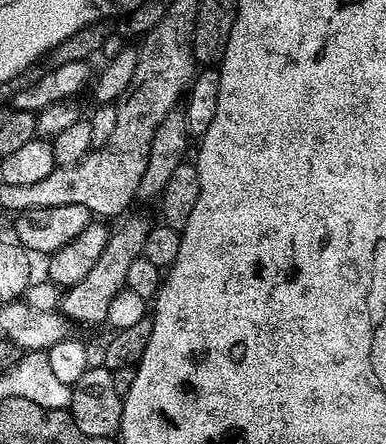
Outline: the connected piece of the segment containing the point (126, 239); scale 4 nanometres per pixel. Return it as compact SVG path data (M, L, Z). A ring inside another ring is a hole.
M125 218L117 231L113 230L106 241L106 249L102 249L102 254L98 256L98 261L94 261L94 266L90 268L90 273L78 281L78 285L67 288L59 296L58 311L65 320L73 319L76 323L81 323L84 327L92 327L95 323L103 324L108 317L110 301L124 287L126 272L130 269L130 264L141 258L146 245L146 233L148 223L142 219Z

